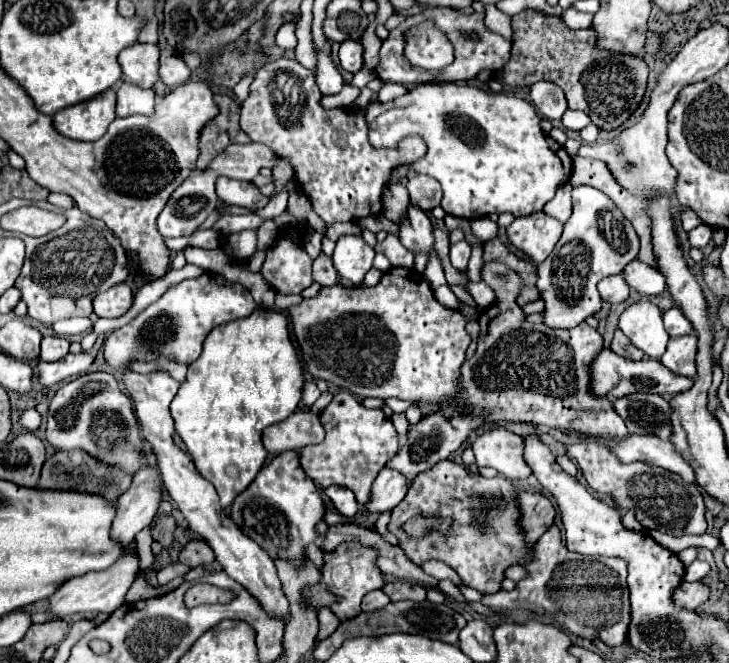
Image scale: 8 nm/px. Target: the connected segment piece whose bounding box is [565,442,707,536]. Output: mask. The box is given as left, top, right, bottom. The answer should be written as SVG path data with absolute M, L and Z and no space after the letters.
M577 442L565 446L565 450L583 472L587 484L601 494L609 494L619 510L633 510L639 524L645 530L661 530L661 532L675 530L679 534L695 534L695 536L705 534L707 520L703 494L697 486L685 484L681 476L665 468L649 466L645 462L623 464L603 444Z

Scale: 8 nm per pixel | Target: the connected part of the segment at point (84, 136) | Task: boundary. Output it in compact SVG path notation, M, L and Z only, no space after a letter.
M115 90L97 98L69 106L53 116L53 128L71 140L99 140L115 120Z

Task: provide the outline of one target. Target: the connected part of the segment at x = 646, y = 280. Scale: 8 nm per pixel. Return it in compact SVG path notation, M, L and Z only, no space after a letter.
M633 260L623 270L625 282L645 296L659 296L665 290L665 276L659 270L643 264L641 260Z

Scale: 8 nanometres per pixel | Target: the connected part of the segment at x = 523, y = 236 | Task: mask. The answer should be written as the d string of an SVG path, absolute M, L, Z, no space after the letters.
M535 212L533 216L517 218L507 228L509 242L525 252L533 262L543 262L555 248L559 236L563 232L563 224L545 212Z

